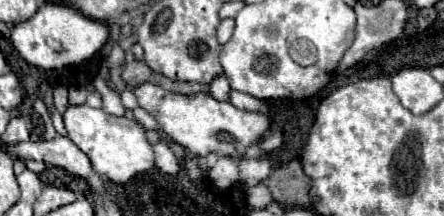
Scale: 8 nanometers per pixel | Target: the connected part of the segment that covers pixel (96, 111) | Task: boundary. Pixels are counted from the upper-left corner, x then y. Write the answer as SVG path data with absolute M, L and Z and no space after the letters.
M88 104L80 106L66 106L62 114L64 128L68 138L90 158L94 170L114 184L128 184L136 174L148 172L154 168L154 150L152 144L146 140L146 128L126 116L118 118L106 114L102 108L92 108Z

